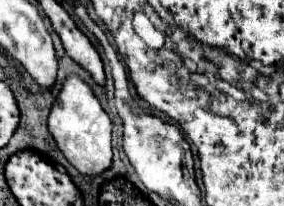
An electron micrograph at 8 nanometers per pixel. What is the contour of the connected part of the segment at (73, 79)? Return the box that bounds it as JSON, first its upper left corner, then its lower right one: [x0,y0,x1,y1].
[47,74,111,176]

